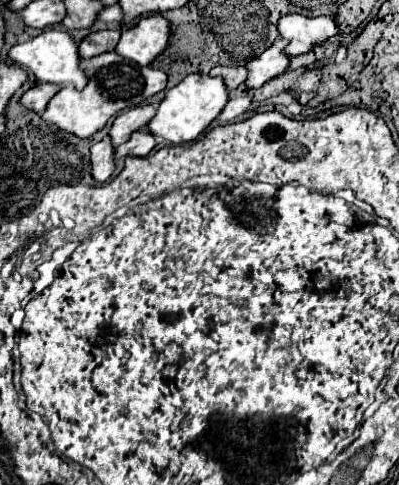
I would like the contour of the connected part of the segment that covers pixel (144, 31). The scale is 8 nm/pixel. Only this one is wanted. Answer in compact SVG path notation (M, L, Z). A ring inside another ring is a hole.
M147 16L141 18L129 30L121 32L121 40L117 44L117 52L139 66L149 66L159 54L163 54L169 46L171 24L163 16Z

